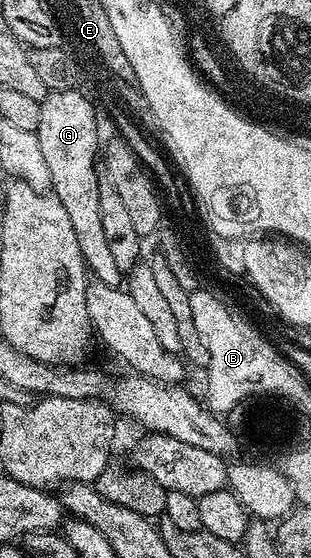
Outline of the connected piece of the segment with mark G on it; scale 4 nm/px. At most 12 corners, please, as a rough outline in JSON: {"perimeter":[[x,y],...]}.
{"perimeter":[[51,91],[37,140],[94,280],[123,273],[99,214],[94,100]]}

